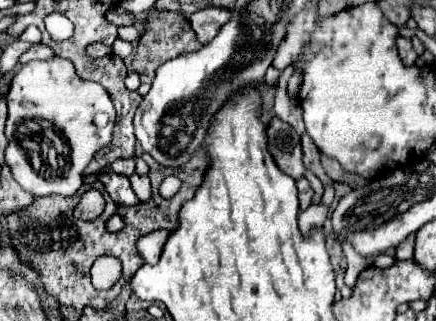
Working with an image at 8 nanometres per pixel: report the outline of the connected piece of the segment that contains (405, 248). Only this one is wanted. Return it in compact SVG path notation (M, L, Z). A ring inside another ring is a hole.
M406 236L402 244L396 246L396 260L410 260L414 256L414 236Z

